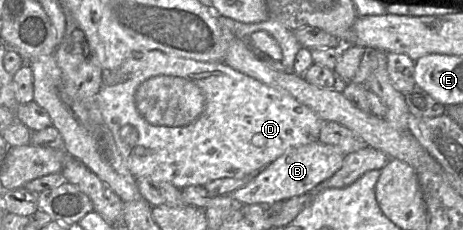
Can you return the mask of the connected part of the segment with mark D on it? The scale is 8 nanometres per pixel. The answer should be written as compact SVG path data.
M159 50L135 51L124 60L119 68L103 70L102 85L94 97L99 104L104 122L110 129L115 144L131 174L135 178L148 177L155 181L165 181L180 189L190 185L204 186L220 178L242 178L249 174L254 178L288 150L318 141L323 124L323 120L312 109L300 103L289 93L266 85L231 68L224 62L197 61L167 55Z

